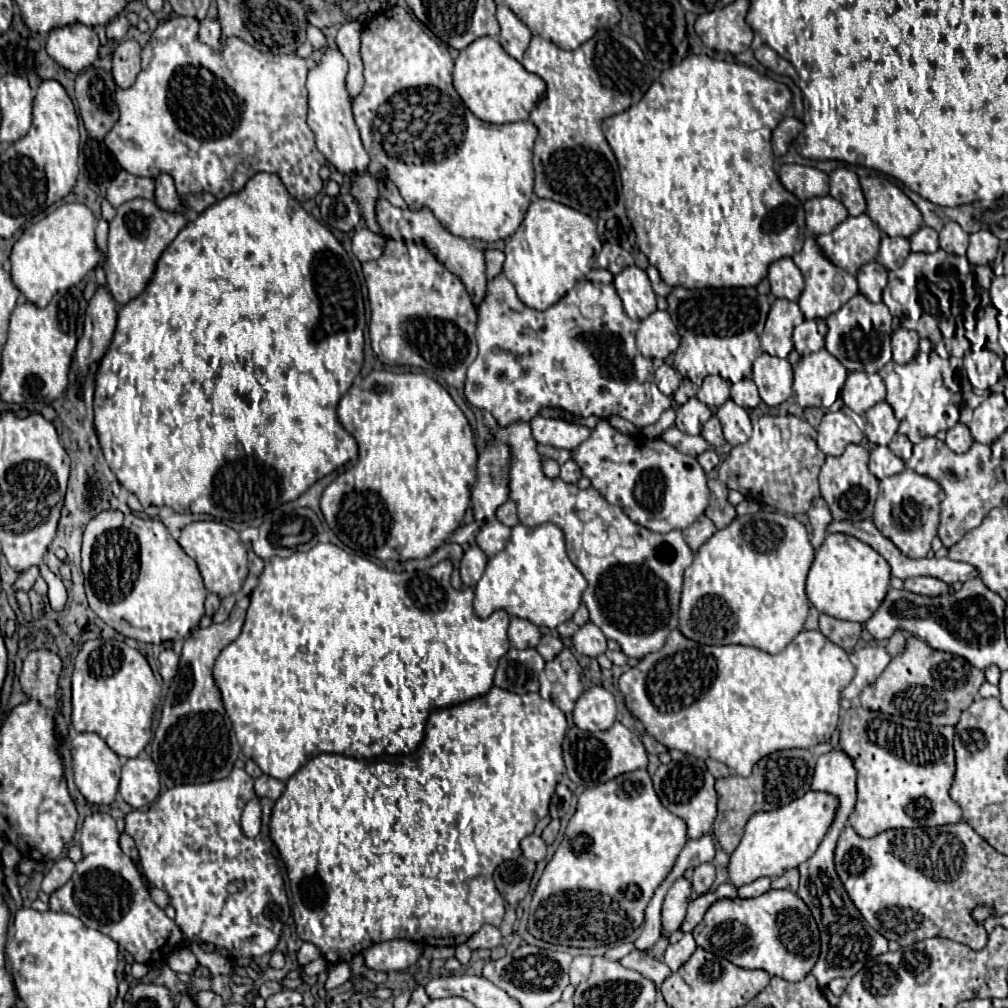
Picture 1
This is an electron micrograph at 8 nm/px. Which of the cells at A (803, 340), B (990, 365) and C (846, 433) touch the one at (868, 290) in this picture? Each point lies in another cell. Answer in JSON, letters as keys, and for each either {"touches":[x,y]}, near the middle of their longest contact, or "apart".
{"A":"apart","B":"apart","C":"apart"}

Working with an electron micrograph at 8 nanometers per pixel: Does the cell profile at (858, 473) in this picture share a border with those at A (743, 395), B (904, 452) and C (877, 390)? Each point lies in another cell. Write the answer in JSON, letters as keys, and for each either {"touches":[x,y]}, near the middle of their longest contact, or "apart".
{"A":"apart","B":"apart","C":"apart"}

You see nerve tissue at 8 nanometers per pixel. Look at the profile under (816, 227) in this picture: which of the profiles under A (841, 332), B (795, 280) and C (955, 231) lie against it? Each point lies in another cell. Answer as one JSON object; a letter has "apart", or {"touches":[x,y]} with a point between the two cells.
{"A":"apart","B":"apart","C":"apart"}

